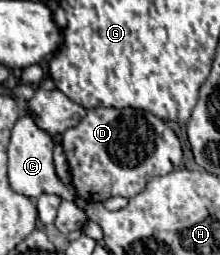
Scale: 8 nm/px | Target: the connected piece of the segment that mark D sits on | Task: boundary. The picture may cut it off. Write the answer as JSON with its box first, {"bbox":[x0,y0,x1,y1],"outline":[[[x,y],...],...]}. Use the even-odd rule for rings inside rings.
{"bbox":[61,108,183,202],"outline":[[[91,108],[81,120],[77,128],[69,128],[63,134],[61,146],[65,150],[69,168],[71,168],[71,182],[75,186],[75,192],[85,202],[105,202],[111,196],[125,196],[133,198],[137,192],[145,188],[145,184],[157,176],[169,174],[171,170],[179,168],[183,150],[179,144],[179,138],[175,132],[157,116],[145,112],[145,110],[133,110],[133,108]]]}

